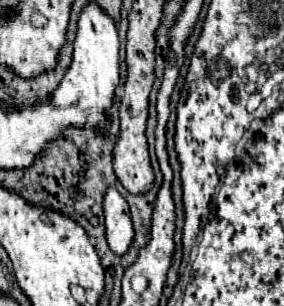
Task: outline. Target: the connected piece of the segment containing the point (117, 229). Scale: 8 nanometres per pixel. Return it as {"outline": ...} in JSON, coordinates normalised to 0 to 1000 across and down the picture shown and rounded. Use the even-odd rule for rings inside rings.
{"outline":[[[391,605],[363,637],[377,794],[405,833],[433,833],[468,788],[468,735],[440,644]]]}

